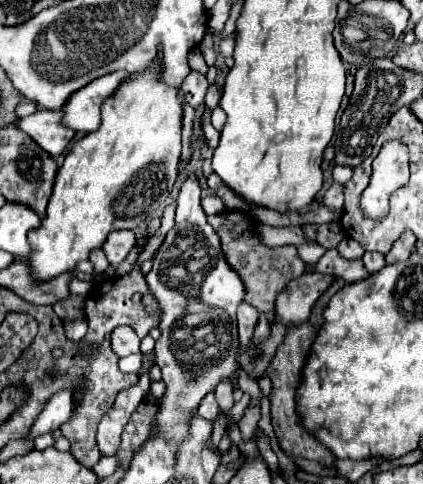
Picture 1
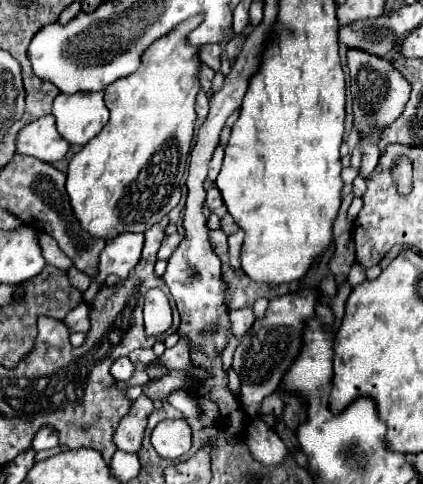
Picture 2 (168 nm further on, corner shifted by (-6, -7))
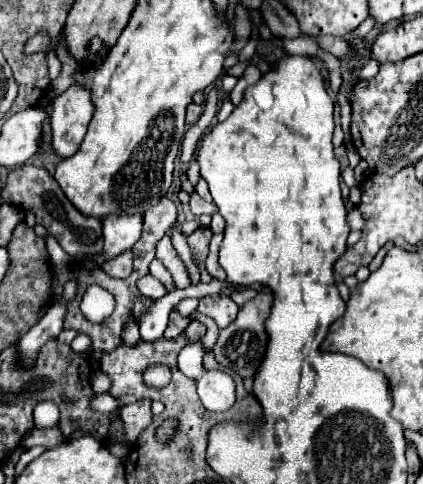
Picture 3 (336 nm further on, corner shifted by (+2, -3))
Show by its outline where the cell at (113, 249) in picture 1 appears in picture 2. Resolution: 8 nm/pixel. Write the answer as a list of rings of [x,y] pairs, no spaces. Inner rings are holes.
[[[124,233],[116,239],[110,239],[100,255],[100,275],[98,281],[104,281],[108,275],[128,277],[130,269],[136,267],[142,253],[144,235],[142,233]]]

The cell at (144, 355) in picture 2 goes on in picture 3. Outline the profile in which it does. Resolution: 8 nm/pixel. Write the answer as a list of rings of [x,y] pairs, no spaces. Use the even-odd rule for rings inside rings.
[[[172,308],[169,315],[169,323],[164,332],[165,339],[173,339],[176,338],[180,333],[186,329],[189,325],[190,320],[186,317],[181,316],[175,308]]]

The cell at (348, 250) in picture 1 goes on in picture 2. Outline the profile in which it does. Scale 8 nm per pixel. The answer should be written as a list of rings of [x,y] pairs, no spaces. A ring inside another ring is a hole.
[[[354,261],[352,263],[352,269],[350,269],[350,273],[348,273],[348,283],[350,285],[358,285],[358,283],[362,283],[366,279],[366,269],[358,263],[358,261]]]

